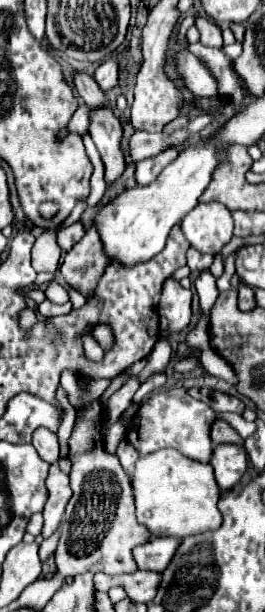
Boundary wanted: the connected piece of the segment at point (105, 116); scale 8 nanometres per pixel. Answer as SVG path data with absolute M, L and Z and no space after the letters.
M97 107L91 111L89 133L105 163L105 181L107 183L117 181L125 169L123 151L121 151L123 129L111 107Z

